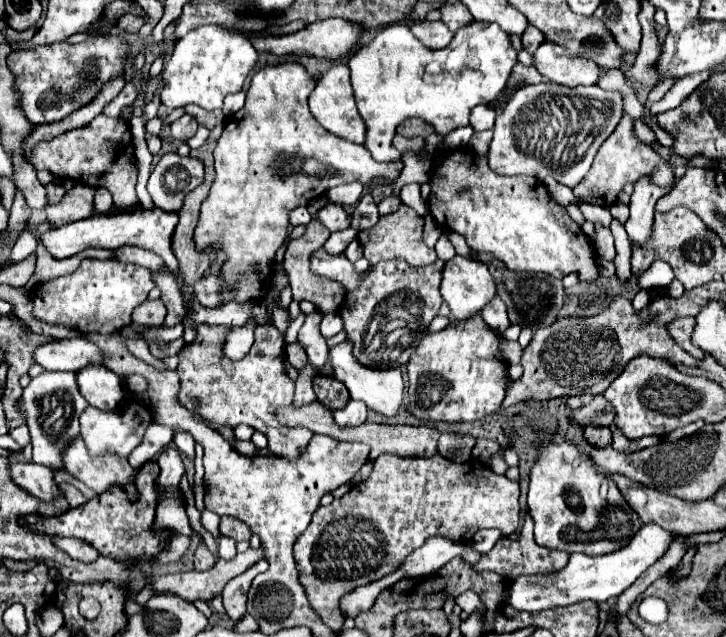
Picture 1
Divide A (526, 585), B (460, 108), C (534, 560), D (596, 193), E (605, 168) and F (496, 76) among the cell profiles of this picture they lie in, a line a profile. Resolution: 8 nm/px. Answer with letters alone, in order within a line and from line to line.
A
B F
C
D E

